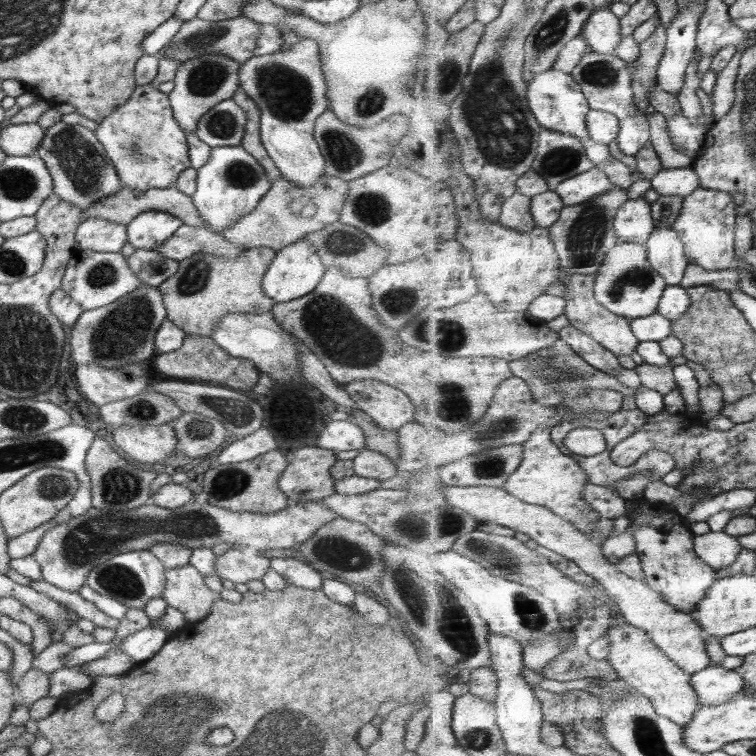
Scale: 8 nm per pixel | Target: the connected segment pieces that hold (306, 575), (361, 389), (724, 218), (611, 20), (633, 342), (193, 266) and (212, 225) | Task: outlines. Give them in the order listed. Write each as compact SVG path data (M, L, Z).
M295 558L270 559L270 568L281 574L290 584L308 589L320 588L323 578L317 570L314 570L308 562Z
M361 380L346 383L344 390L355 402L357 408L372 419L376 426L380 426L384 430L397 431L402 425L414 421L413 402L398 387L375 380Z
M700 187L686 197L685 206L680 218L674 223L685 242L688 256L696 258L699 266L710 270L729 270L734 268L737 258L737 235L739 206L734 196L723 190Z
M609 6L600 8L590 18L582 37L592 45L592 51L616 55L624 39L622 20Z
M572 275L563 278L565 278L564 285L567 288L567 309L565 314L571 321L571 324L593 335L598 342L601 342L606 348L613 350L620 356L634 354L641 345L641 340L634 332L632 320L616 314L597 300L595 287L598 275Z
M254 247L244 249L232 260L200 251L178 261L178 271L158 286L167 318L186 334L212 336L212 326L226 313L271 312L275 302L264 293L262 282L275 256L271 248Z
M241 145L218 146L211 148L210 157L197 170L196 190L191 198L208 230L220 232L254 210L271 187L270 183L266 170Z

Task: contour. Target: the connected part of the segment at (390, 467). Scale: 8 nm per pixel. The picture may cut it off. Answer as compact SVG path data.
M360 449L352 462L354 474L364 478L382 481L397 474L397 467L392 459L381 452L376 452L376 450Z

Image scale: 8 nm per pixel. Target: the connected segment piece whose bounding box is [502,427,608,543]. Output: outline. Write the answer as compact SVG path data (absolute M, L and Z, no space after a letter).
M542 427L530 437L528 442L524 443L524 462L506 480L506 484L502 488L530 504L542 505L552 509L557 515L574 523L588 537L603 543L608 538L604 538L604 534L596 526L598 515L601 513L594 510L584 500L584 487L588 483L590 474L584 470L580 460L572 455L564 454L561 448L554 444L552 434L552 427Z

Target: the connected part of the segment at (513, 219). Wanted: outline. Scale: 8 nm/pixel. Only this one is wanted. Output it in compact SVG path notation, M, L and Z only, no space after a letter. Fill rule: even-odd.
M517 191L517 194L505 203L500 222L524 232L536 229L538 226L533 214L533 198Z

